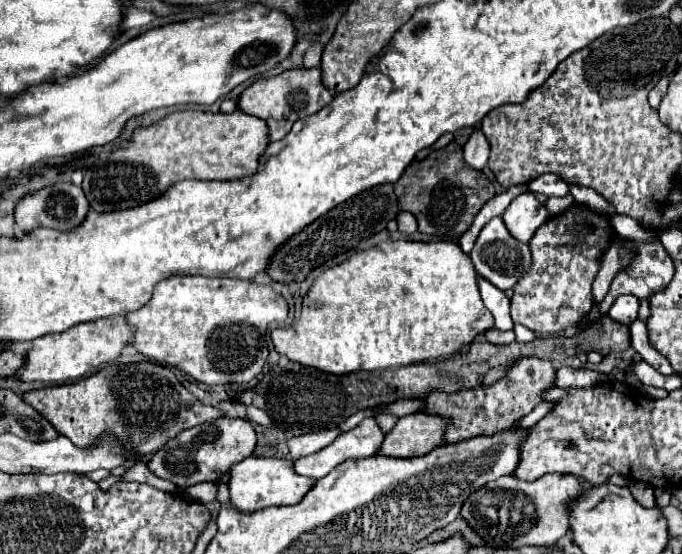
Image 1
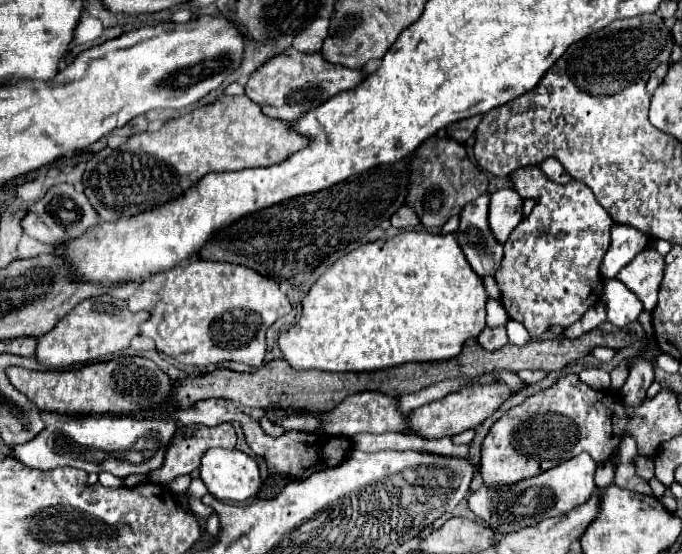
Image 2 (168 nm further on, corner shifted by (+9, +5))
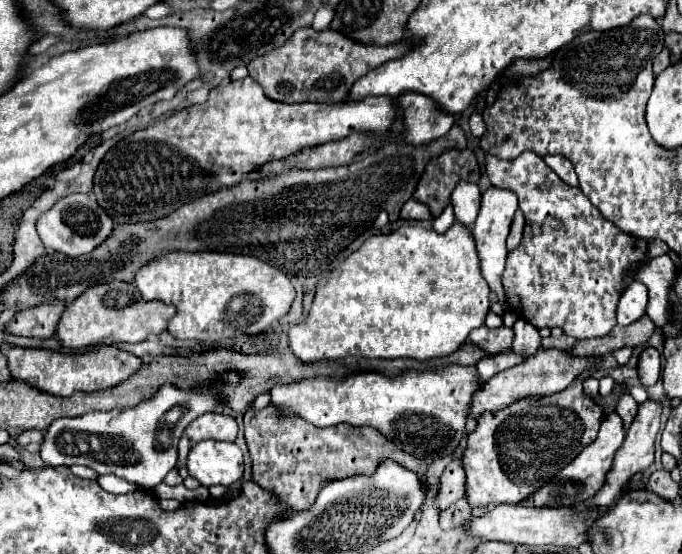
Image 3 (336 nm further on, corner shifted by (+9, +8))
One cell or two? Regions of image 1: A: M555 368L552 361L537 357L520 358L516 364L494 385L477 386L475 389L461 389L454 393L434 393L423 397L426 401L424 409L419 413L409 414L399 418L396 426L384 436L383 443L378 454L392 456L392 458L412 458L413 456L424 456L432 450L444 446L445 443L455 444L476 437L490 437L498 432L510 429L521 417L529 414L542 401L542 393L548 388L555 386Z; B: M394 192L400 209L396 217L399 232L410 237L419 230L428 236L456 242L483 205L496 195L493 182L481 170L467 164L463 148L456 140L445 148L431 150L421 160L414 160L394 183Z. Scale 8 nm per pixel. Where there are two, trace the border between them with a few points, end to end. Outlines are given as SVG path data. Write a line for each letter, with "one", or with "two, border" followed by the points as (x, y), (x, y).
A: two, border (422, 411), (440, 415), (447, 422), (446, 442)
B: two, border (400, 211), (408, 211), (416, 220), (418, 229)

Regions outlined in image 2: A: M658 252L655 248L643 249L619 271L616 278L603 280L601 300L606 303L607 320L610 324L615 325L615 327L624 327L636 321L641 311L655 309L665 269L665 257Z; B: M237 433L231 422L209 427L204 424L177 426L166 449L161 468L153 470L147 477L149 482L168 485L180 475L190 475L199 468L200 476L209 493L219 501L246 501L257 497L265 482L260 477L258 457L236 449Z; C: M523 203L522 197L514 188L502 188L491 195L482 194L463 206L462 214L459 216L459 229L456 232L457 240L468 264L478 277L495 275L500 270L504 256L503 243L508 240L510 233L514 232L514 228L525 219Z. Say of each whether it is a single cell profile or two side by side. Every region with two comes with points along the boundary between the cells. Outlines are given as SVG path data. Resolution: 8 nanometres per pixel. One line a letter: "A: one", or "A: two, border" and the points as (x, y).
A: two, border (615, 278), (635, 295), (644, 309)
B: two, border (235, 448), (210, 448), (201, 457), (199, 467)
C: two, border (489, 195), (486, 219), (490, 231), (502, 243)

